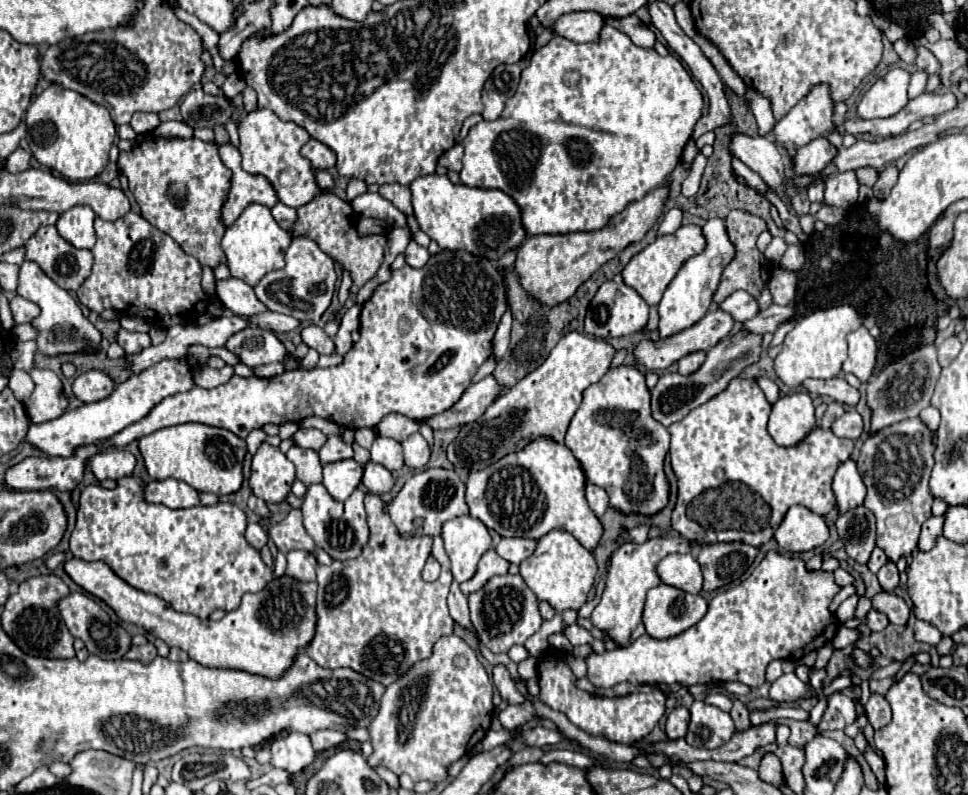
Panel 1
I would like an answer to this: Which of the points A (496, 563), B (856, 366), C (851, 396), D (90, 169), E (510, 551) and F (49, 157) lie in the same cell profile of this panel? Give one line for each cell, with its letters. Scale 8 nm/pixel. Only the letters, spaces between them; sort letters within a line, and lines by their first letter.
A
B
C
D F
E

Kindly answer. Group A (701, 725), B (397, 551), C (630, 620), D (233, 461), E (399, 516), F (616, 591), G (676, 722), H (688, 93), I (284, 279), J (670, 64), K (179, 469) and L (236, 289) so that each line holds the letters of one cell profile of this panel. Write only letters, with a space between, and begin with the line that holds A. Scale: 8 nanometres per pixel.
A
B
C F
D K
E
G
H J
I
L

